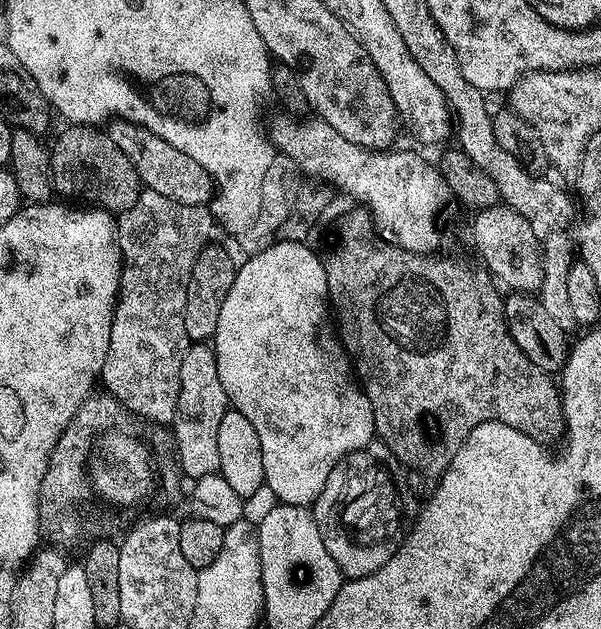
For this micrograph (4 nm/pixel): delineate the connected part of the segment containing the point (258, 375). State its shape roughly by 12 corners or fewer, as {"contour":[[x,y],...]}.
{"contour":[[321,254],[236,271],[218,379],[277,502],[311,507],[376,424]]}

